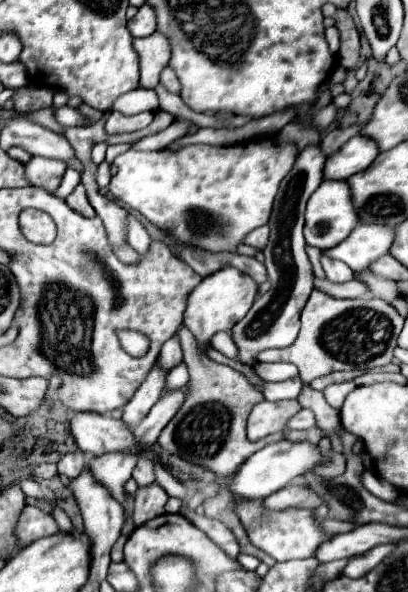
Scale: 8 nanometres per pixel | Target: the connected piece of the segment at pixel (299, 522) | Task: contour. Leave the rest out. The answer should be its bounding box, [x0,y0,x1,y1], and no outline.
[235,500,329,562]

